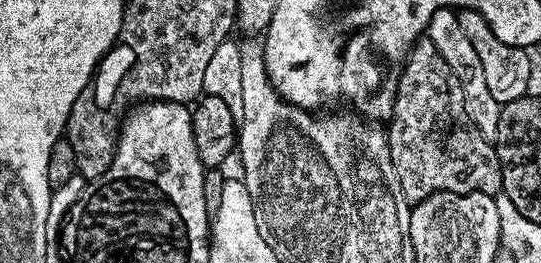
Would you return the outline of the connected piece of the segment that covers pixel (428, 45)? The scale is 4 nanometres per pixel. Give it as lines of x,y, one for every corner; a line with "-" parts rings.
425,38
418,39
401,65
396,79
398,89
394,113
388,121
388,139
392,166
396,170
396,178
400,178
400,190
404,198
415,205
433,192
483,192
497,197
502,192
502,167
498,161
498,149
482,137
480,130
476,130
468,118
464,90
460,90
460,82
456,74
452,74
448,62
438,56
436,46
432,46
432,42

